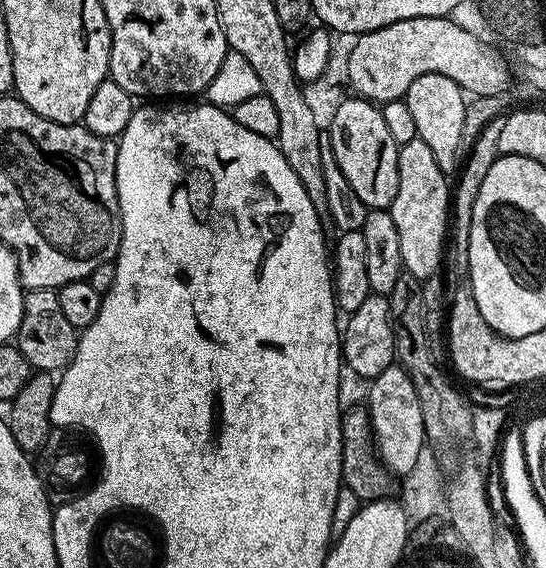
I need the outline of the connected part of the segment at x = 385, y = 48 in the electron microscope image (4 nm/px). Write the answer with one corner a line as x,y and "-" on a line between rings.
416,17
391,23
382,29
360,34
349,53
349,62
345,69
349,72
349,81
353,84
352,92
364,97
366,101
384,103
400,101
419,75
447,75
456,85
460,85
466,94
473,97
498,96
504,94
509,85
509,69
501,62
501,57
485,41
480,41
469,29
443,17

